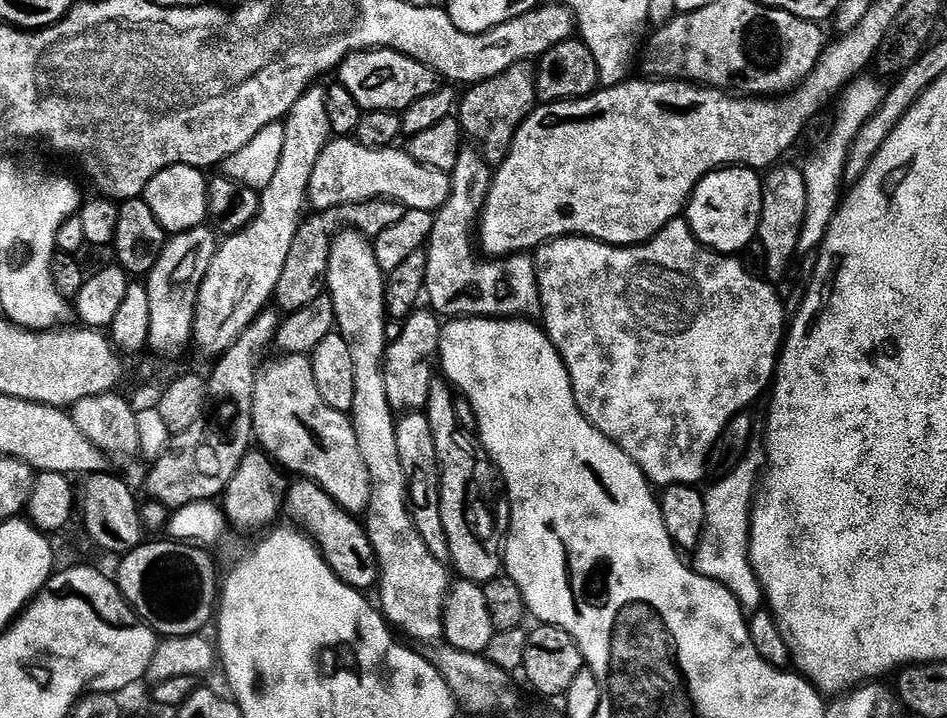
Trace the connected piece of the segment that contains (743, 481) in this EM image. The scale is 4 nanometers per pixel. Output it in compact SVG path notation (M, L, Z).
M760 406L753 407L750 412L752 420L751 438L747 451L704 495L706 504L706 520L699 544L692 556L693 569L726 586L739 602L746 616L755 615L763 605L763 588L756 578L748 557L749 530L751 528L751 510L755 501L755 491L761 470L767 461L765 440L767 437L767 411Z

